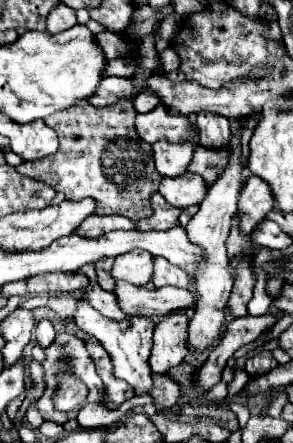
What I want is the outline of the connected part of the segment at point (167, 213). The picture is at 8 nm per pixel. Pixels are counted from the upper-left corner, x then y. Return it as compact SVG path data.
M158 192L152 196L152 208L154 208L154 214L150 218L144 218L144 220L136 222L138 230L142 230L142 232L144 230L168 230L168 228L176 226L178 216L182 212L180 208L168 204L162 198L162 194L158 194Z

